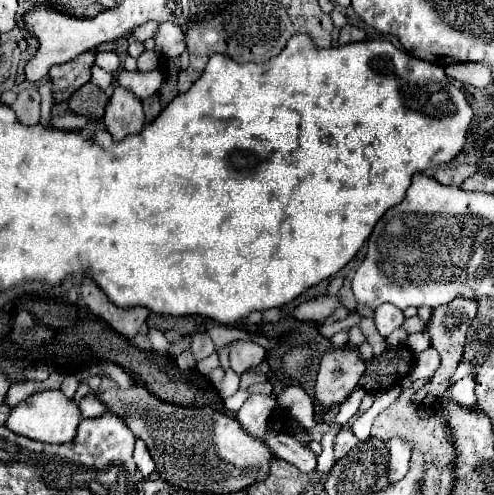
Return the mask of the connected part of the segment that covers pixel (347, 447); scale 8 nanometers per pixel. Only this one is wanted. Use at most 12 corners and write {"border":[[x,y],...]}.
{"border":[[351,430],[334,441],[334,460],[351,452],[359,440]]}

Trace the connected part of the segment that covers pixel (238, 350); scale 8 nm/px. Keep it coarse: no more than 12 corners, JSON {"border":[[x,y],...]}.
{"border":[[231,341],[231,369],[245,373],[265,359],[267,349],[253,341]]}

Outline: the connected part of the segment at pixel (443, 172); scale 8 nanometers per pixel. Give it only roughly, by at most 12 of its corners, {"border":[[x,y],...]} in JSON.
{"border":[[461,163],[441,167],[435,179],[443,185],[461,185],[477,171],[475,165]]}

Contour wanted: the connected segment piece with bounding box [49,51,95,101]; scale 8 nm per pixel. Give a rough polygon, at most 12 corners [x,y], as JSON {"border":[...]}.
{"border":[[95,51],[49,69],[55,101],[91,77]]}

